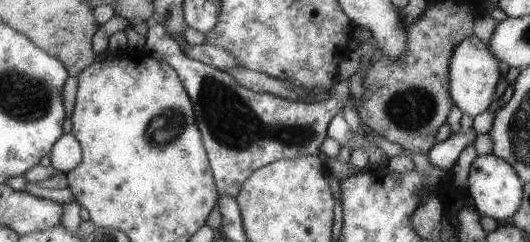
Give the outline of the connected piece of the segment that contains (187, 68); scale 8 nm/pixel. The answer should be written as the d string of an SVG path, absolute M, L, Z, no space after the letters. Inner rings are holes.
M153 18L146 19L145 22L148 25L148 33L143 50L154 55L156 59L166 61L179 73L179 79L195 107L204 151L207 151L219 195L236 198L248 175L278 159L316 156L320 143L326 137L328 121L348 103L348 79L334 83L331 88L332 95L328 99L310 105L268 93L250 91L240 87L235 79L219 68L198 63L182 55L176 41Z

